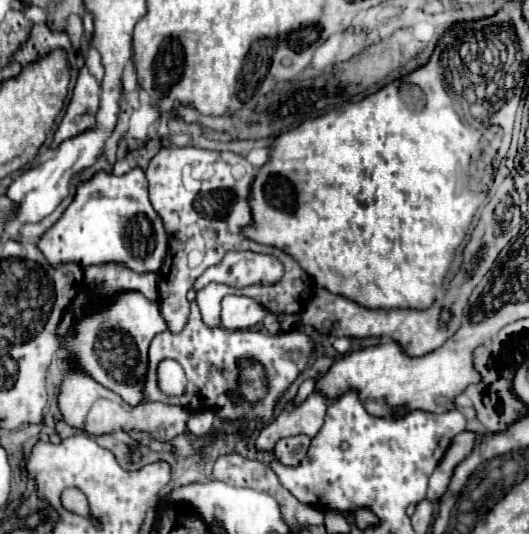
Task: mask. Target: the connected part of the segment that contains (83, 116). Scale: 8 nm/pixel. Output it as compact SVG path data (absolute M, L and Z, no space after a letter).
M81 67L67 111L57 131L53 133L51 147L57 147L59 141L73 137L75 133L81 133L83 129L91 129L91 125L95 125L95 113L99 107L99 91L101 87L97 79L89 73L87 67Z

